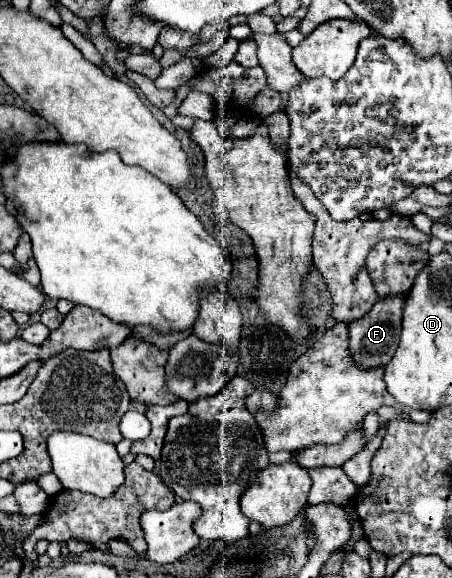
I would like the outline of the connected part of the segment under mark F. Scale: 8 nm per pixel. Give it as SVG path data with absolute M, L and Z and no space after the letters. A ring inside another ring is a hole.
M406 295L384 297L370 309L370 313L366 313L360 319L354 319L354 321L346 323L348 333L350 333L352 357L362 369L372 369L372 367L378 367L378 365L386 365L394 357L394 351L398 349L398 343L400 343L404 301L406 301Z

